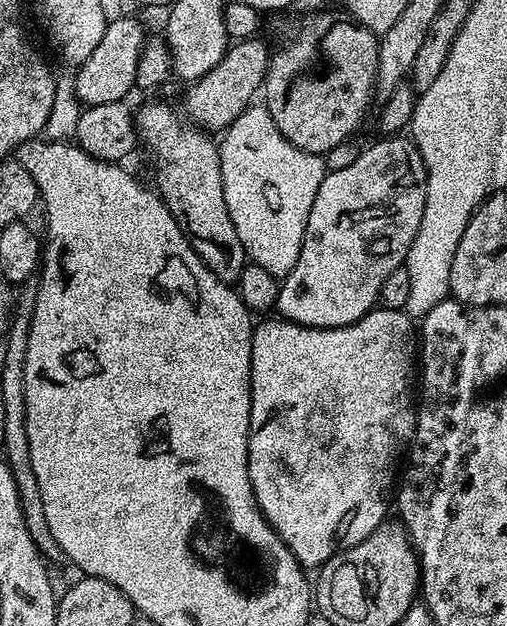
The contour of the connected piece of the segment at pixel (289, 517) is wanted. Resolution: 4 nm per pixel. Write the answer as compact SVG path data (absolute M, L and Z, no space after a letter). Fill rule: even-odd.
M375 308L369 310L360 320L356 320L351 326L341 326L340 328L312 328L311 326L301 326L295 322L277 320L278 322L258 322L254 327L252 336L252 360L250 361L250 439L248 440L248 472L250 473L250 483L254 499L259 508L262 509L262 517L270 522L270 527L280 535L284 544L296 556L296 560L303 568L320 568L333 554L340 550L347 550L349 546L360 544L377 526L383 525L386 518L386 489L390 486L390 477L394 474L394 461L398 458L398 453L403 453L404 448L409 447L414 441L414 429L418 427L418 411L416 409L416 326L409 314L401 310L387 310L385 308Z

